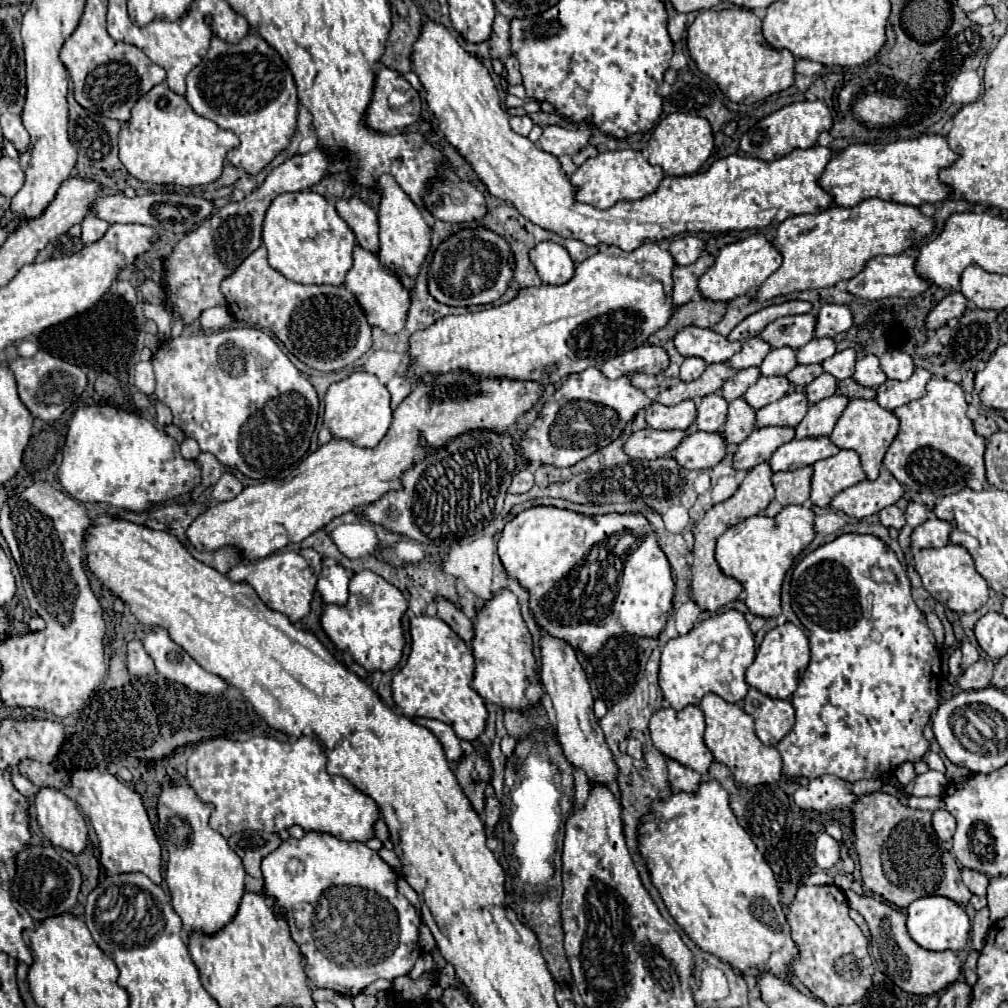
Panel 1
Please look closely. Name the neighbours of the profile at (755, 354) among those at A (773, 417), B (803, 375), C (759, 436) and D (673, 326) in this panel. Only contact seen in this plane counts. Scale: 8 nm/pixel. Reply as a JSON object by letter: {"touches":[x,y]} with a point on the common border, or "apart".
{"A":"apart","B":"apart","C":"apart","D":"apart"}

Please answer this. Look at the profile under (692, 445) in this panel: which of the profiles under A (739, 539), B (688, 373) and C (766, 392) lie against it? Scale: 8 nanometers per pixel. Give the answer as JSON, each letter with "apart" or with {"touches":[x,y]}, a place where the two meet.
{"A":"apart","B":"apart","C":"apart"}

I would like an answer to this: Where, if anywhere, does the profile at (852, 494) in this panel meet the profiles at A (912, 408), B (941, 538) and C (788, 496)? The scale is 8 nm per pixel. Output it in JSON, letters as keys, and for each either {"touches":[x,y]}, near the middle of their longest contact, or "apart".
{"A":{"touches":[894,477]},"B":"apart","C":"apart"}

